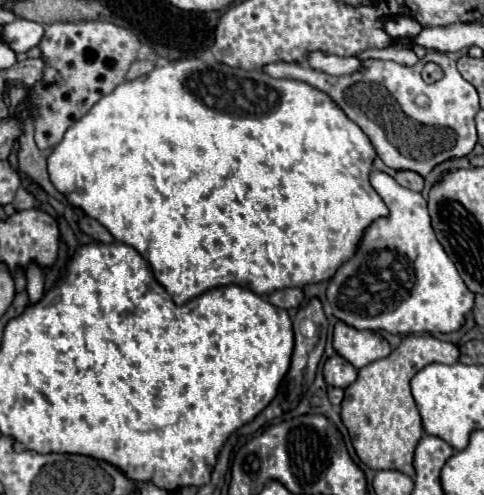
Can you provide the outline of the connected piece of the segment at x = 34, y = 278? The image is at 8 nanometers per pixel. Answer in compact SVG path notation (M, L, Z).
M29 266L29 270L27 270L27 294L29 294L29 302L37 304L43 298L43 290L45 290L45 278L43 278L41 268Z

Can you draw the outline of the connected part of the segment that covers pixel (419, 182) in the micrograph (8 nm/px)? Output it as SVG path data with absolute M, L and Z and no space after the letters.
M405 170L405 172L397 172L395 174L395 180L403 186L403 188L409 188L409 190L413 190L413 192L421 192L423 190L423 178L419 176L419 174L415 174L415 172L409 172L409 170Z

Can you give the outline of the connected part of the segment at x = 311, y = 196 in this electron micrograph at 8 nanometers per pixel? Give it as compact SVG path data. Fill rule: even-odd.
M189 58L169 62L167 66L155 66L147 76L119 84L109 96L101 98L77 124L65 132L61 144L53 148L47 162L49 178L55 188L59 192L69 192L67 200L81 208L87 216L99 220L117 242L129 244L141 252L141 256L149 260L157 282L173 296L173 302L179 306L185 304L185 300L191 300L217 286L237 284L259 296L269 296L275 290L295 286L303 288L307 284L319 284L333 278L333 274L355 256L369 224L389 216L385 202L369 182L375 158L377 152L371 140L353 120L345 116L345 112L331 100L329 94L297 80L275 80L257 70L249 72L221 62L205 64L199 58Z

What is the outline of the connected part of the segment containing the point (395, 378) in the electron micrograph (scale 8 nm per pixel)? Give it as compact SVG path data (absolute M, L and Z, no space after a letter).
M407 336L391 352L391 356L375 360L359 370L357 380L345 388L341 402L341 418L349 430L357 456L373 470L399 470L415 476L413 456L423 436L423 424L415 400L411 396L411 378L427 364L459 362L459 348L451 342L441 342L433 336Z

